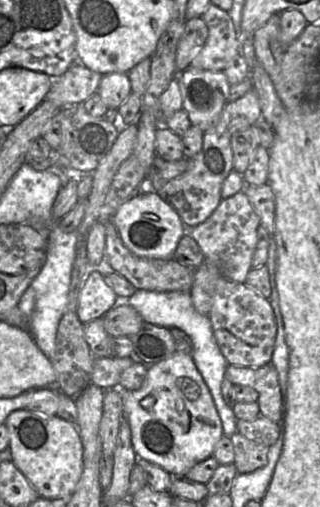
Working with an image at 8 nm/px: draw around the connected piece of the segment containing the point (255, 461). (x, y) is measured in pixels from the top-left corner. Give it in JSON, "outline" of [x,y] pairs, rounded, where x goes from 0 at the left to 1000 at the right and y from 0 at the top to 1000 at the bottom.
{"outline":[[[744,850],[722,860],[744,933],[781,933],[834,913],[844,880],[772,866]]]}

